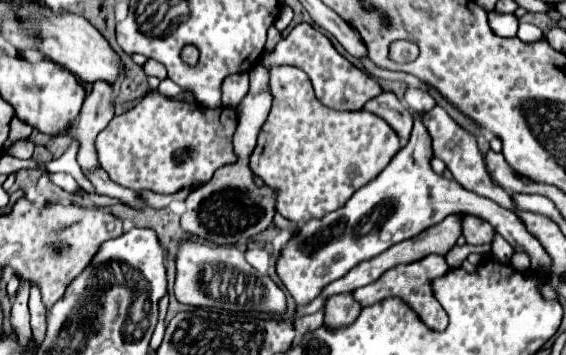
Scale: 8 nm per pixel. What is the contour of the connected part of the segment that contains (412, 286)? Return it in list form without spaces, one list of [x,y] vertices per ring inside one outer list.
[[[430,254],[425,258],[406,264],[406,266],[396,266],[392,270],[386,272],[386,276],[380,276],[376,282],[358,288],[356,292],[352,292],[354,300],[364,308],[370,304],[376,304],[384,298],[396,298],[396,296],[404,296],[404,302],[418,314],[418,318],[430,328],[430,330],[444,330],[448,326],[448,316],[444,312],[444,308],[440,306],[440,302],[434,298],[432,292],[432,282],[436,278],[442,278],[444,274],[450,272],[450,266],[446,264],[445,257],[437,254]]]

